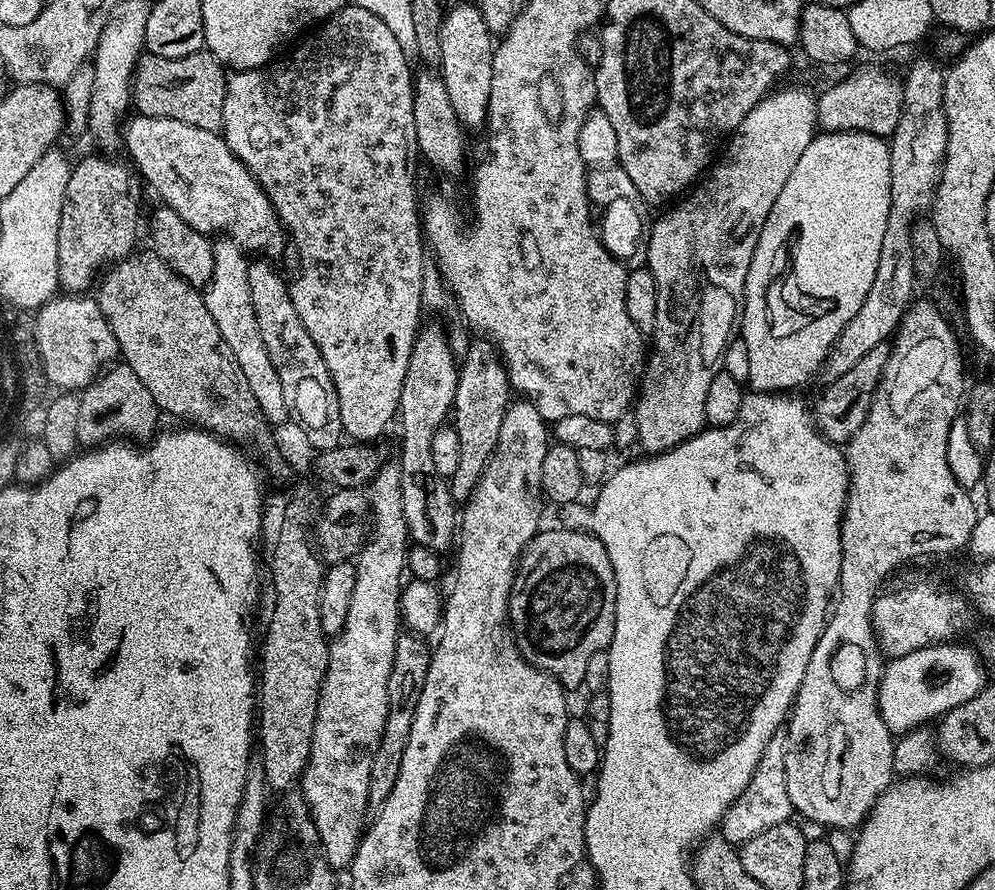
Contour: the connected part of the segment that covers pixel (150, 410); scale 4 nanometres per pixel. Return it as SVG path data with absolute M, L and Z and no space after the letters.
M116 362L105 368L79 393L79 397L78 441L81 445L100 446L109 438L131 438L136 442L147 442L157 435L156 423L162 419L160 407L154 402L154 394L142 386L138 374L134 374L128 364Z

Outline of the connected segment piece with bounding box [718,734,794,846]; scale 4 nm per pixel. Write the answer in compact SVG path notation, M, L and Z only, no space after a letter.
M777 734L768 739L766 750L762 754L762 758L758 762L758 766L754 770L754 774L750 778L750 782L746 786L746 790L742 790L739 798L725 810L724 817L720 819L718 825L719 835L726 838L726 842L734 845L742 845L750 838L754 838L754 834L762 834L762 830L770 830L770 826L778 826L779 824L787 824L793 819L794 809L790 802L790 794L786 791L786 754L784 753L784 736Z

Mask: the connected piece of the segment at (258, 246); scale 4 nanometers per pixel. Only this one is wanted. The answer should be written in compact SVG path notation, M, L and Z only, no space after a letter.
M136 114L123 125L122 142L124 146L128 146L128 152L133 160L131 163L138 169L143 183L147 187L149 184L164 199L161 201L176 214L181 215L190 226L194 226L194 230L205 234L220 232L216 234L223 234L235 240L249 253L256 252L252 254L263 253L268 258L277 258L276 256L283 254L284 244L286 248L284 225L276 216L270 198L262 190L254 174L250 174L248 167L233 154L220 132L202 130L198 126L190 126L190 122L178 122L174 118Z

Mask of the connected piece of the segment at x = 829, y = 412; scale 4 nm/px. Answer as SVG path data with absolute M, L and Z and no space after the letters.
M887 343L874 346L874 350L870 350L870 354L866 354L866 358L862 358L862 362L858 362L852 369L846 370L846 374L842 374L842 378L823 385L824 393L817 398L816 408L814 404L814 423L816 429L831 444L847 445L848 440L854 438L854 434L858 434L858 430L862 430L862 422L866 422L866 414L870 410L872 401L876 398L876 388L880 385L880 376L888 361L889 351Z

